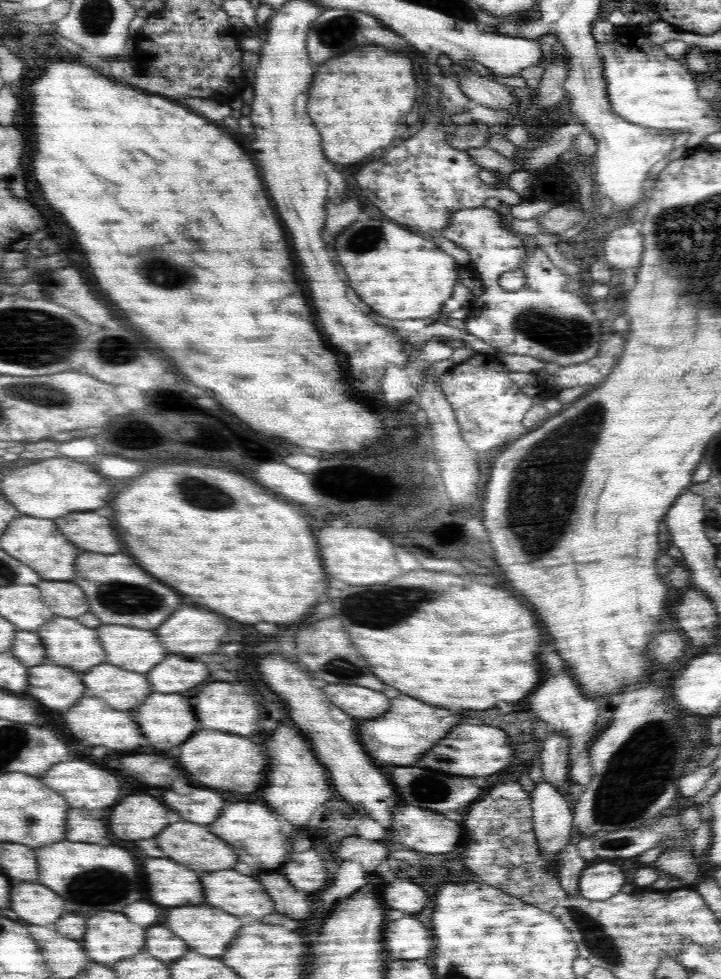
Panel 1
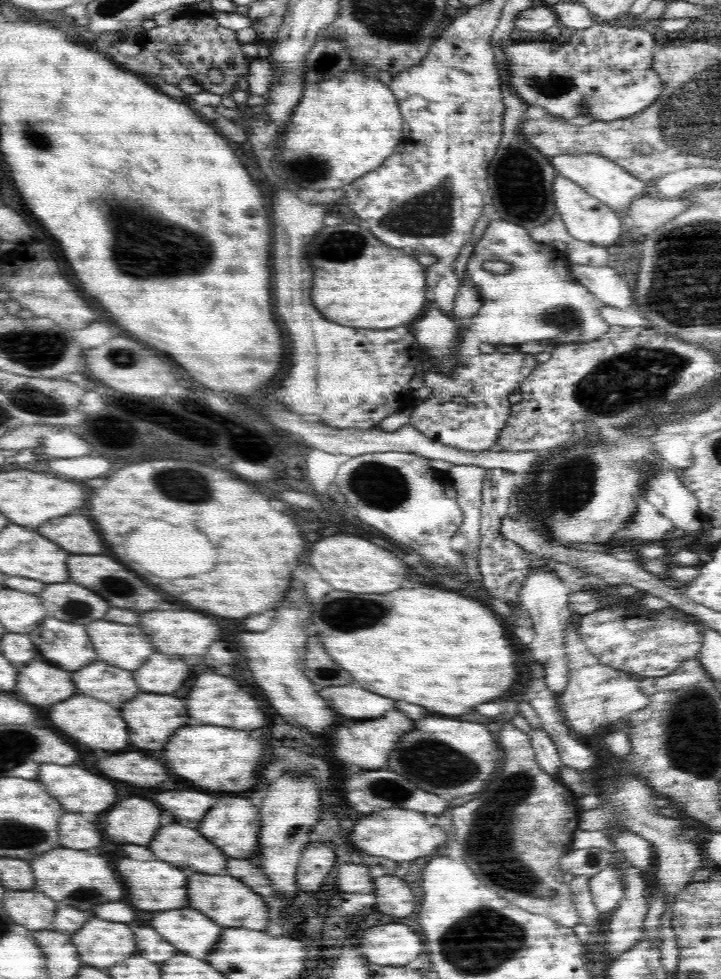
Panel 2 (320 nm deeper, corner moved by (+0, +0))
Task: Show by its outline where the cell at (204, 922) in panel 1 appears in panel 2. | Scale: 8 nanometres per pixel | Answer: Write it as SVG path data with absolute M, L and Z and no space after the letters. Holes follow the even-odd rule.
M190 908L158 912L152 918L152 926L180 952L196 956L198 960L206 960L224 930L204 914Z

